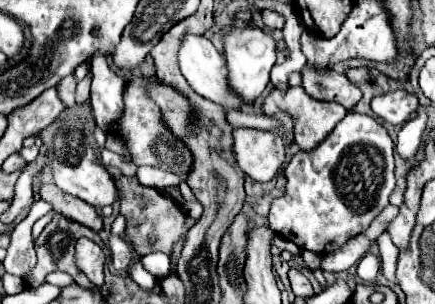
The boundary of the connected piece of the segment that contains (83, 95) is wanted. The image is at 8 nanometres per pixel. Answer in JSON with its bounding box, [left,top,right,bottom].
[75,75,91,107]

